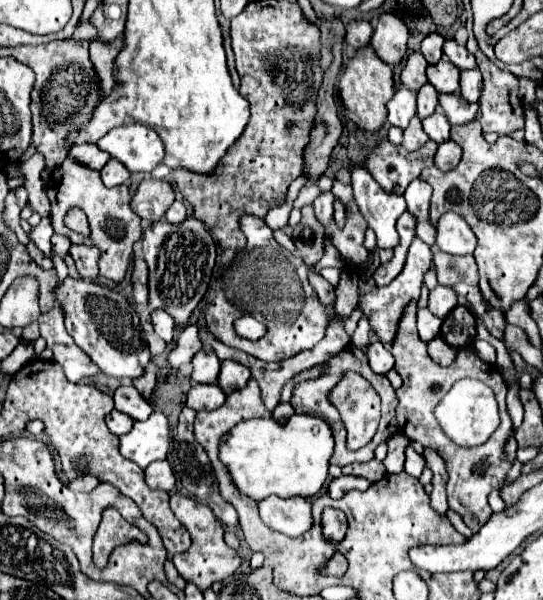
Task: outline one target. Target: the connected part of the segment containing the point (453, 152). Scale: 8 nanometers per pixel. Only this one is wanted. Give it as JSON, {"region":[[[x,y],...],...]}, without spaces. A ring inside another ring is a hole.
{"region":[[[446,141],[442,145],[438,145],[438,151],[434,155],[434,165],[440,169],[440,171],[450,171],[458,165],[462,157],[462,149],[460,145],[456,145],[454,141]]]}

